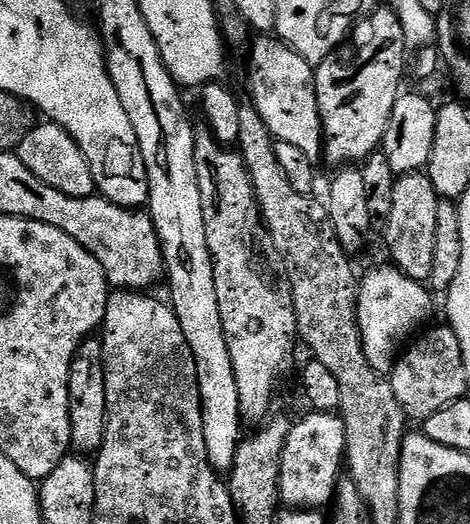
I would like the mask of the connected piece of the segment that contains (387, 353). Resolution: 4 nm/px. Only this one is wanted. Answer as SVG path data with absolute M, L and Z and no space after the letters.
M394 266L375 268L367 277L362 277L359 290L359 325L363 331L363 345L367 349L371 365L382 376L390 377L405 345L434 314L435 300L427 287L426 283L410 280L400 268Z

